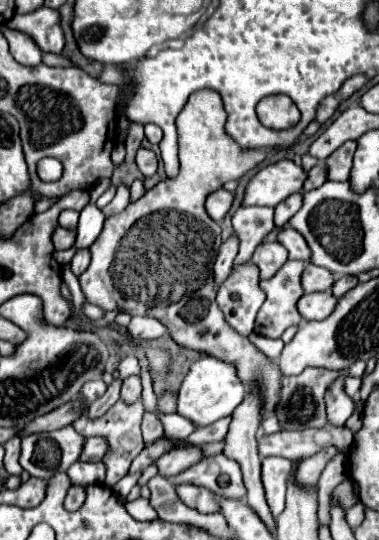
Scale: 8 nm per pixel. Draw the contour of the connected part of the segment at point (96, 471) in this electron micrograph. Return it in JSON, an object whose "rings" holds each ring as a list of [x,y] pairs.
{"rings":[[[76,462],[72,464],[72,468],[68,470],[68,476],[72,480],[72,484],[102,484],[104,482],[104,464],[96,462],[96,464],[88,464],[88,462]]]}

